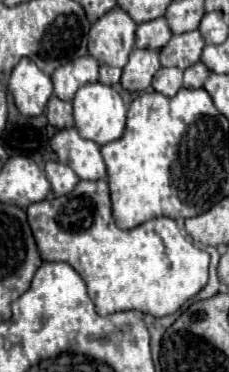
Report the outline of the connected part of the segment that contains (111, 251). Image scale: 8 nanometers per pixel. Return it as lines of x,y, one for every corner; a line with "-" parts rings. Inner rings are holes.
103,179
79,181
69,195
29,205
27,217
29,217
29,225
37,241
41,259
69,263
85,281
87,293
95,303
95,311
99,315
135,309
141,313
149,313
153,317
165,317
175,313
187,299
197,295
207,283
209,253
205,251
205,247
213,247
213,245
193,243
193,239
187,233
183,233
177,227
177,223
169,217
149,219
129,231
119,229
111,215
109,187
107,187
107,181

